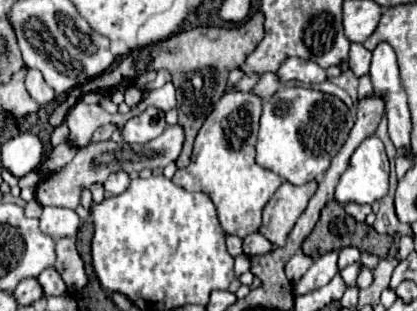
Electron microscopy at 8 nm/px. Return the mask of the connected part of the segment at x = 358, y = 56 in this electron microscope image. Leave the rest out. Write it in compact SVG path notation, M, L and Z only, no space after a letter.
M352 44L350 46L350 60L348 60L348 64L350 64L350 70L358 78L362 78L362 76L366 76L370 72L370 60L372 60L372 54L362 44Z

